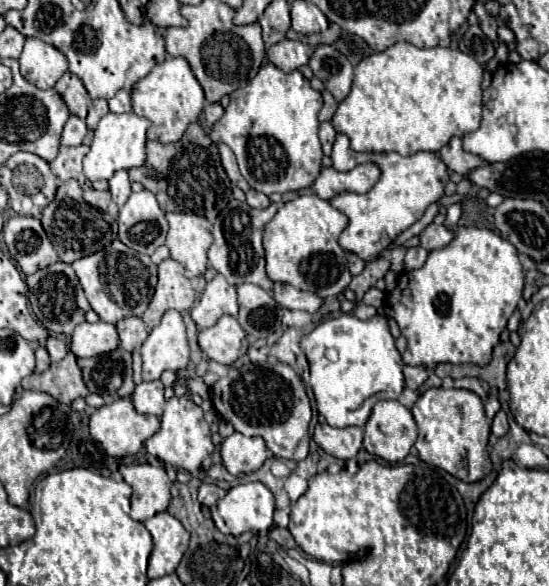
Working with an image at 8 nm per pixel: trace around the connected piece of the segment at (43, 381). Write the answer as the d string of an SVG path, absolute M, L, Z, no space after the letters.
M67 353L67 357L59 363L51 363L47 371L25 377L23 387L49 393L65 405L71 405L77 397L87 397L87 385L83 383L81 369L77 367L77 359L73 353Z

